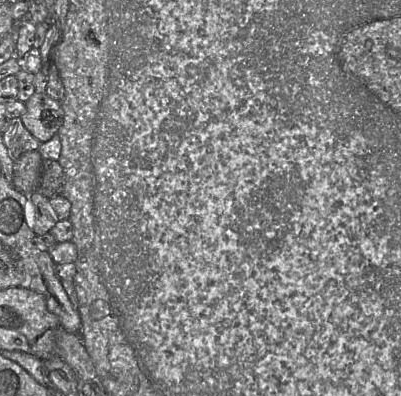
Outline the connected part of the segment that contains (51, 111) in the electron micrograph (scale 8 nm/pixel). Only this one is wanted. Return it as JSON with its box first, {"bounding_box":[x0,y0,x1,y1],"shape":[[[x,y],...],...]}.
{"bounding_box":[20,92,64,143],"shape":[[[35,92],[25,103],[25,112],[20,116],[25,128],[41,143],[49,141],[63,124],[64,112],[61,103],[44,93]]]}

